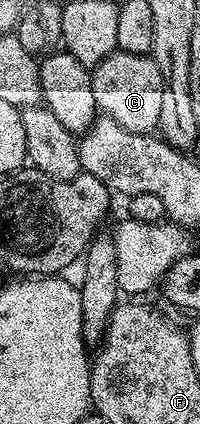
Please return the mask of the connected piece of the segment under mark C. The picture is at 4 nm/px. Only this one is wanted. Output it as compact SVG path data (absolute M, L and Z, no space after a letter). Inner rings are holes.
M116 50L92 68L95 105L101 115L111 117L127 133L154 134L160 128L159 113L163 109L163 73L149 55L136 55Z

